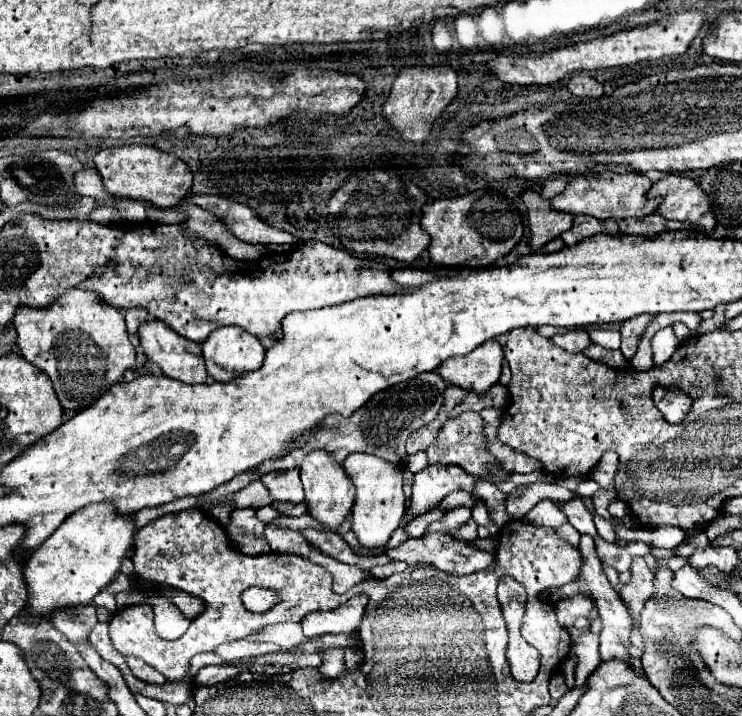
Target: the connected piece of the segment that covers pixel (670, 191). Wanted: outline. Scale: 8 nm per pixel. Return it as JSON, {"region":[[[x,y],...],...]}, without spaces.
{"region":[[[669,174],[651,186],[647,196],[663,198],[657,212],[667,220],[695,224],[705,234],[715,230],[715,214],[711,210],[709,196],[697,186],[695,180],[679,174]]]}

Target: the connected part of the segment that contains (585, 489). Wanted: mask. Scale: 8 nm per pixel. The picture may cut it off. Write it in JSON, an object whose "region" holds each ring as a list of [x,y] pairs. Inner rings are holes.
{"region":[[[588,479],[585,481],[582,481],[579,484],[579,488],[575,490],[577,494],[579,494],[580,497],[587,497],[592,498],[593,495],[600,489],[600,486],[593,481],[592,479]]]}

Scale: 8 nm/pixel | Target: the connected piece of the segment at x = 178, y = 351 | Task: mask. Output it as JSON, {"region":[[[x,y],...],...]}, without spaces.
{"region":[[[159,320],[143,324],[139,328],[139,338],[141,338],[141,346],[143,346],[143,352],[147,354],[147,358],[151,362],[155,362],[167,378],[173,378],[173,380],[179,380],[179,382],[185,382],[185,384],[203,384],[203,382],[207,382],[205,362],[203,362],[201,346],[197,342],[181,338],[179,334],[175,334],[171,328],[167,328]]]}

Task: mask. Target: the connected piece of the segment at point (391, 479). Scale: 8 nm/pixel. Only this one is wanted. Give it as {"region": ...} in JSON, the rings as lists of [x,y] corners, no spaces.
{"region":[[[359,452],[351,454],[343,462],[343,468],[357,488],[355,504],[351,508],[351,530],[357,534],[357,540],[365,550],[383,548],[389,542],[391,534],[399,528],[405,514],[405,494],[401,482],[403,468],[389,464],[379,456]]]}

